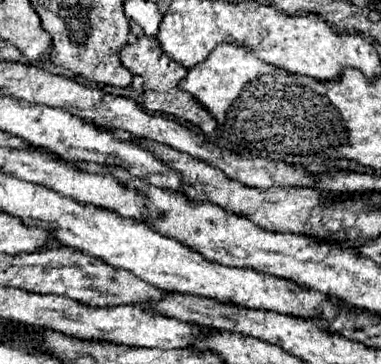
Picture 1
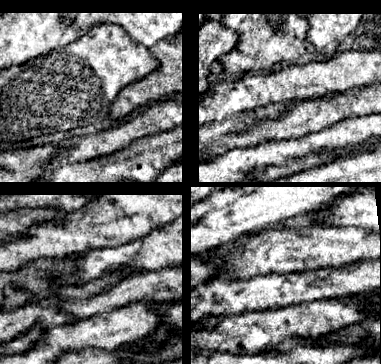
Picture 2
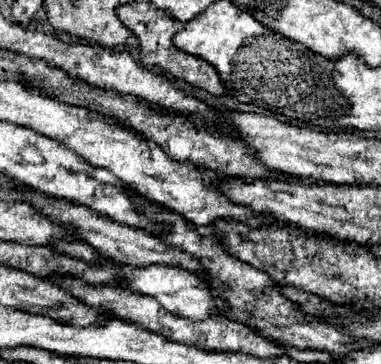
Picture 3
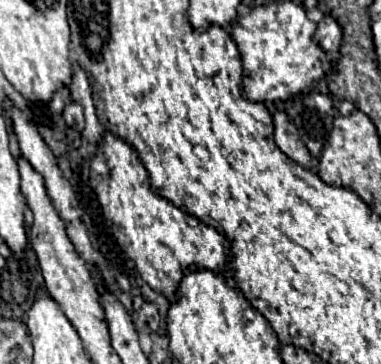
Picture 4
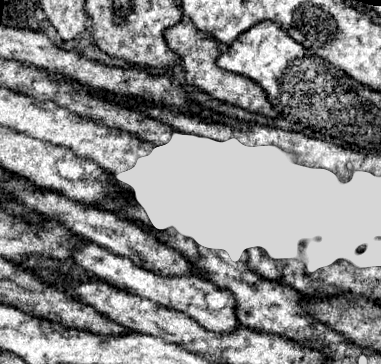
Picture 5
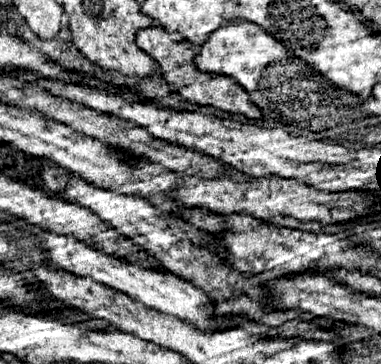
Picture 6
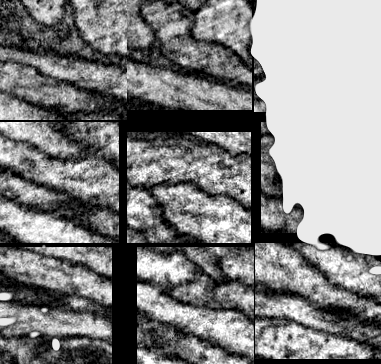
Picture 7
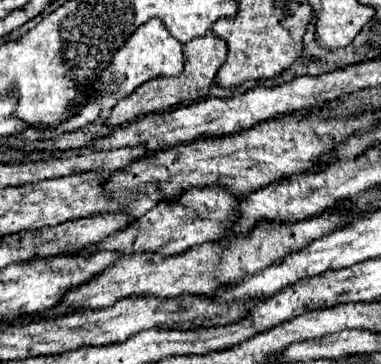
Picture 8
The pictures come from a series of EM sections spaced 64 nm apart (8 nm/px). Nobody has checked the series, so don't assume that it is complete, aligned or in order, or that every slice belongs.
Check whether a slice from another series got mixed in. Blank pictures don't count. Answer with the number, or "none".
4

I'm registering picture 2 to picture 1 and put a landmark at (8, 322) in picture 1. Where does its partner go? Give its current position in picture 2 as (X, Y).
(328, 301)

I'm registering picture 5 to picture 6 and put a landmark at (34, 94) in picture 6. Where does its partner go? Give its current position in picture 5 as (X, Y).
(53, 91)

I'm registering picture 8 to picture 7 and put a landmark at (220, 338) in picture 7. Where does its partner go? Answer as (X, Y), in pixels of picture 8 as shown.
(155, 360)

